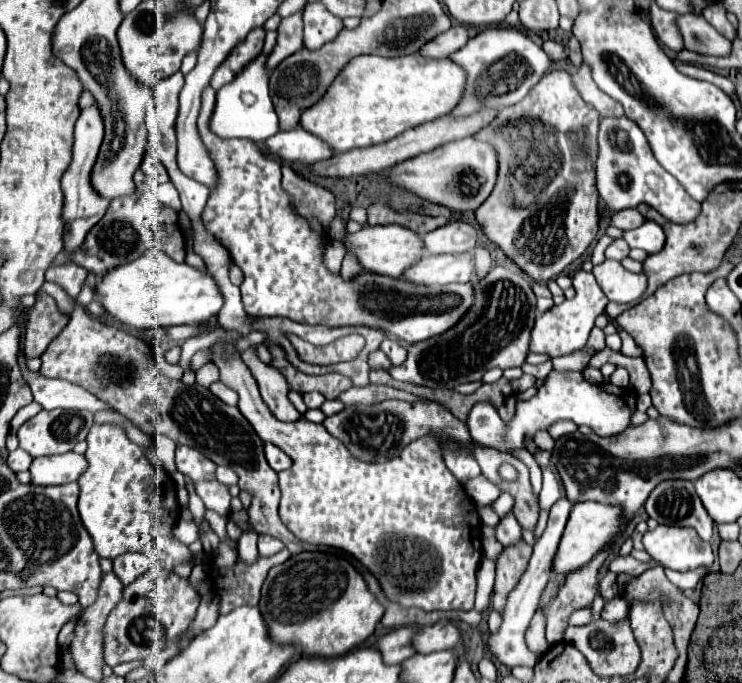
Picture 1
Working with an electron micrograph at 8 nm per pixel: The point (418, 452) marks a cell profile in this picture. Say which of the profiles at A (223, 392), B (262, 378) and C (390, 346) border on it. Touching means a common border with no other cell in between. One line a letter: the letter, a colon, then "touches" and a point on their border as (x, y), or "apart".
A: touches (231, 389)
B: touches (261, 396)
C: apart

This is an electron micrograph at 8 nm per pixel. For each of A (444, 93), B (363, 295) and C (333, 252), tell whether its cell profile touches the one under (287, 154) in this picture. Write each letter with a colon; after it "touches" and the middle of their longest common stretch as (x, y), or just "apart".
A: touches (319, 137)
B: touches (273, 154)
C: apart

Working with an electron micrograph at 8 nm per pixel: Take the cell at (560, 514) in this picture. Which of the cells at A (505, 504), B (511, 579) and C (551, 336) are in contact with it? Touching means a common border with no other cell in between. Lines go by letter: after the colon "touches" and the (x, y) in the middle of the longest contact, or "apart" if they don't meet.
A: apart
B: touches (519, 581)
C: apart

